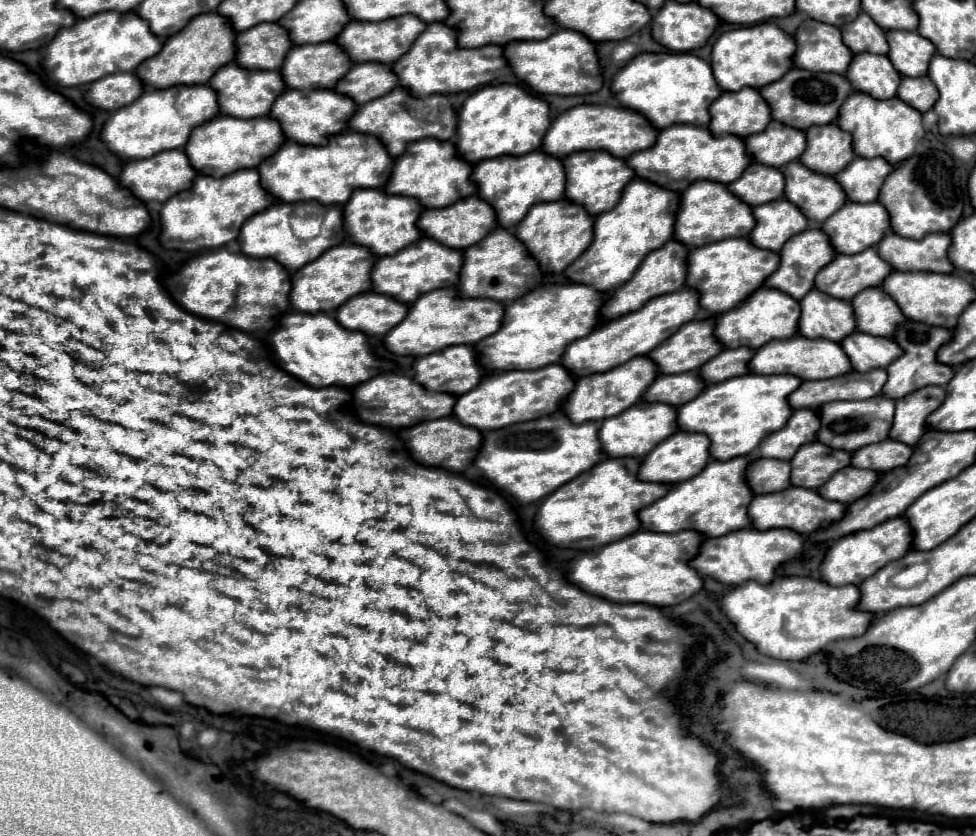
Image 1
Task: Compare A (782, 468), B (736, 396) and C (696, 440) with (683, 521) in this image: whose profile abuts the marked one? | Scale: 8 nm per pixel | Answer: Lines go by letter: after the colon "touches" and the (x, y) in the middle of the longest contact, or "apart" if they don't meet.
A: touches (744, 477)
B: touches (729, 458)
C: touches (692, 477)

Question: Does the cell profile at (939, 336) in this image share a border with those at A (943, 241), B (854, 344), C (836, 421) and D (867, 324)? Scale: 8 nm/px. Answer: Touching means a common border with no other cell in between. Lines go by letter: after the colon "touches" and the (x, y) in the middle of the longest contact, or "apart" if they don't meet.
A: apart
B: touches (898, 355)
C: touches (887, 396)
D: touches (896, 328)

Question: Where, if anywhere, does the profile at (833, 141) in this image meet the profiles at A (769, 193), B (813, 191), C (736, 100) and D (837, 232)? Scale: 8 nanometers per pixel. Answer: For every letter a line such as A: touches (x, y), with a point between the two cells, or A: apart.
A: apart
B: touches (813, 170)
C: apart
D: apart

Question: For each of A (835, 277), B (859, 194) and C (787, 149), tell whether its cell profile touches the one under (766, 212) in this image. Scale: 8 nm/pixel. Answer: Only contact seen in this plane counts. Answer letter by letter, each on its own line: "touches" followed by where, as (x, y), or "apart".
A: apart
B: apart
C: apart

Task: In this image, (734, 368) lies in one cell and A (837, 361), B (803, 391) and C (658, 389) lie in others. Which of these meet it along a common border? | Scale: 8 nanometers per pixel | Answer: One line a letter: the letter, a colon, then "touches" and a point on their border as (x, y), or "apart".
A: touches (749, 360)
B: apart
C: touches (700, 377)

